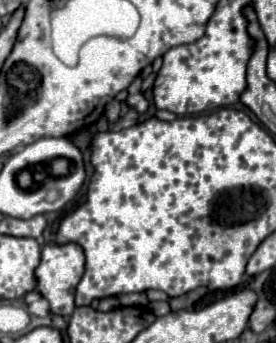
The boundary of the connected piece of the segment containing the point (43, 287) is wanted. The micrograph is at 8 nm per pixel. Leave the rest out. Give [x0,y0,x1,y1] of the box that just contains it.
[36,242,84,318]

